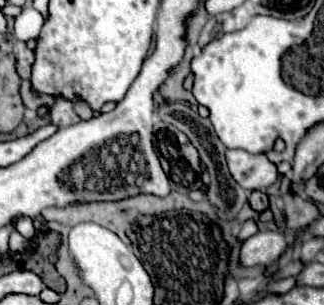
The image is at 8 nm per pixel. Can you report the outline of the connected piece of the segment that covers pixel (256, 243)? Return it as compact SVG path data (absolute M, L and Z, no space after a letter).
M259 230L255 236L247 238L239 252L239 266L267 266L277 260L287 248L287 240L281 232Z

